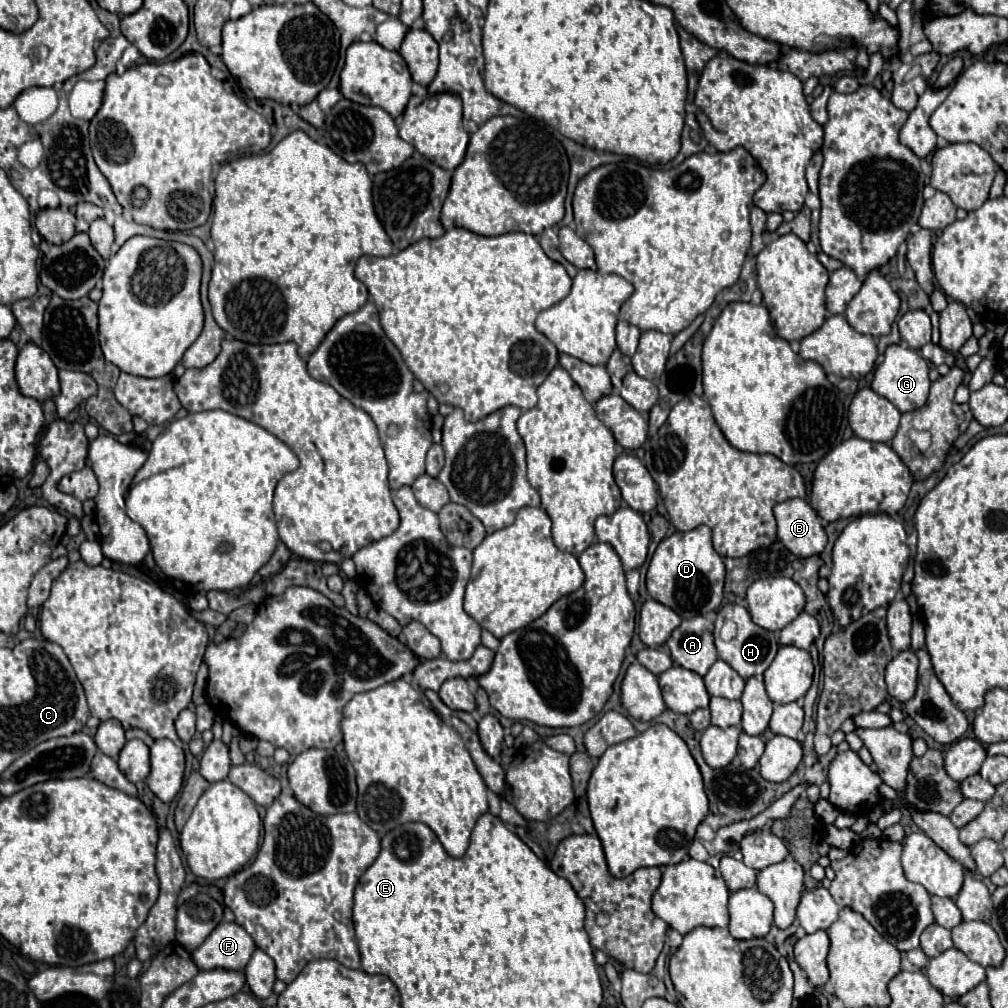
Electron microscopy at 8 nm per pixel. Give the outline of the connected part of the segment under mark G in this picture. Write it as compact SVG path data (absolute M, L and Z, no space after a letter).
M890 345L884 353L884 363L874 373L872 389L878 395L886 397L890 403L894 403L902 413L914 411L914 409L922 407L928 399L928 391L930 391L928 363L914 349L906 349L902 345Z

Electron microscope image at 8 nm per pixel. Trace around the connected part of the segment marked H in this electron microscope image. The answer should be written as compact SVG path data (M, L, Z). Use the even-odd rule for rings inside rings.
M728 603L724 605L720 611L718 611L718 619L716 619L716 629L714 629L714 637L716 637L716 649L718 649L718 655L720 659L724 659L734 671L738 671L740 677L748 679L748 677L754 677L754 675L762 675L772 659L776 657L776 651L778 651L778 633L772 633L768 629L762 629L758 627L752 619L750 619L750 613L742 607L742 605L736 605L736 603ZM726 619L732 619L736 621L738 625L738 635L732 639L732 641L722 641L718 637L720 633L720 627Z

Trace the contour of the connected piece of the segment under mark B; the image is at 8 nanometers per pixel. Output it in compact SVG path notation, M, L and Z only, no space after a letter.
M788 499L774 507L778 539L796 557L812 557L824 551L826 531L816 511L804 499Z

